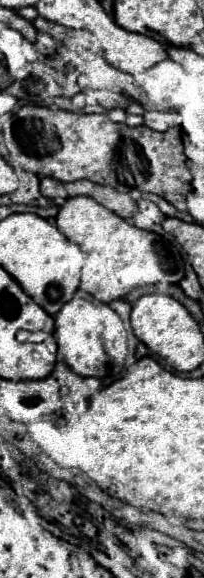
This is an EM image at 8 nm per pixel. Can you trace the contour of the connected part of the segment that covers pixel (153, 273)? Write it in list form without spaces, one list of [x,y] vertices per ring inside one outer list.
[[[69,197],[57,215],[57,225],[67,239],[77,243],[87,255],[81,273],[81,289],[103,303],[123,297],[141,285],[155,285],[159,281],[179,283],[185,277],[185,259],[175,243],[163,241],[165,245],[155,249],[157,235],[153,231],[127,223],[127,219],[107,211],[107,207],[91,197]]]

